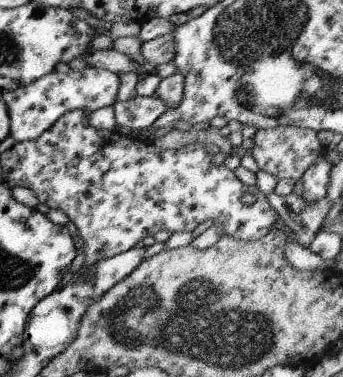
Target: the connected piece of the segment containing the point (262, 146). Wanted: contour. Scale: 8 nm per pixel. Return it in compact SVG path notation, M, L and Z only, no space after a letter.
M274 126L255 131L253 144L250 153L256 162L259 170L266 171L274 175L275 179L297 180L316 160L321 157L324 148L316 138L316 132L310 128L301 128L300 126Z

